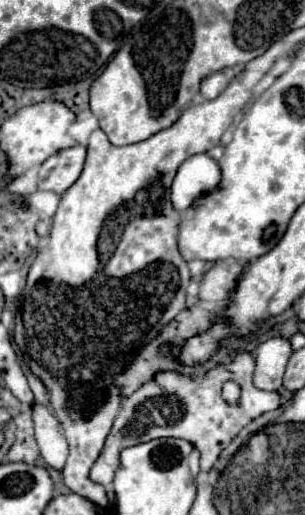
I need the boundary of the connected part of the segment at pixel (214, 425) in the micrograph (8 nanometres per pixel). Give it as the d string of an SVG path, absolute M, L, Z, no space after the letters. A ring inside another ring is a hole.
M239 353L233 361L209 369L203 377L195 379L183 375L175 369L157 371L155 377L137 389L137 395L123 399L121 409L113 421L107 435L105 447L91 469L91 479L109 487L119 469L119 455L123 449L139 445L143 441L159 437L179 437L191 441L201 453L201 469L209 471L217 461L219 453L231 443L231 439L249 425L255 417L273 411L281 405L281 395L277 391L263 391L253 385L253 353ZM225 381L235 381L241 387L241 403L229 405L221 397L221 387Z

